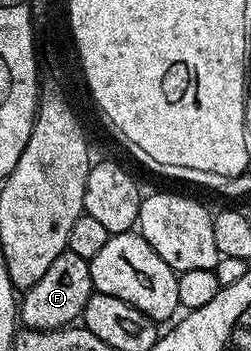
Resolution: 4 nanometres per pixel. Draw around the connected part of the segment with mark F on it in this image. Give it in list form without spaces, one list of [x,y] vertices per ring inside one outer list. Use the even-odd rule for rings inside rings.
[[[68,250],[61,252],[52,261],[52,266],[48,266],[44,278],[40,278],[36,286],[28,289],[30,300],[21,301],[21,327],[34,328],[38,332],[53,332],[56,328],[73,325],[81,317],[84,306],[88,306],[88,298],[94,292],[89,260],[80,258],[80,254],[72,254]]]

